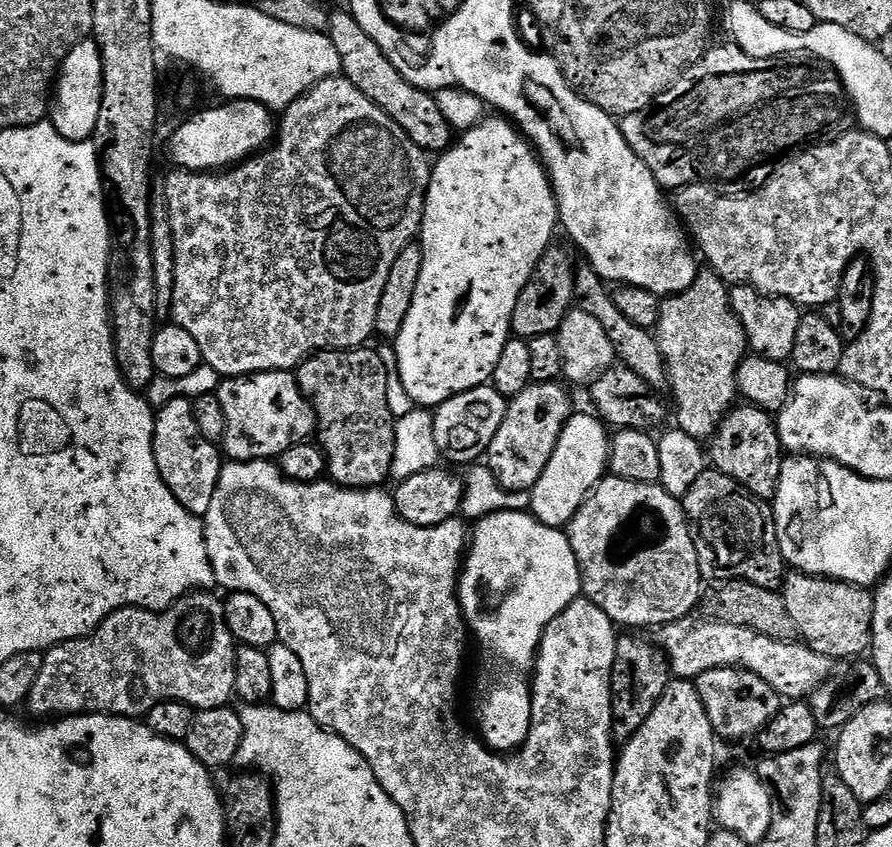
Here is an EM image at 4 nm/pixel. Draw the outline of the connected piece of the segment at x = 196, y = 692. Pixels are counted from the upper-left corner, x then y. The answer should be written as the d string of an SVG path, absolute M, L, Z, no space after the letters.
M208 590L190 592L161 612L120 608L106 617L89 636L67 640L65 644L47 649L43 653L42 671L34 682L34 690L30 690L26 708L36 716L44 716L40 718L89 714L144 718L151 708L158 706L158 702L167 700L189 704L193 710L225 707L236 691L234 662L238 645L230 634L230 626L226 626L224 600L212 594Z

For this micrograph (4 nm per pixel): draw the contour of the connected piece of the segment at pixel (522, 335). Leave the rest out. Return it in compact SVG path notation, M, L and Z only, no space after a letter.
M553 242L548 245L548 248L540 255L539 262L534 266L534 270L522 290L522 294L518 294L518 302L514 306L514 314L512 315L511 335L513 337L530 341L534 338L551 336L562 326L566 314L573 311L575 301L575 276L578 264L577 261L572 261L571 254L568 253L566 249L559 248L558 244L559 243Z

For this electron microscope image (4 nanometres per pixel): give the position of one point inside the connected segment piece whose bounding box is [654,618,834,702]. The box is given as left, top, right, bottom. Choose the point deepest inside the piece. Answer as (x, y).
(692, 646)

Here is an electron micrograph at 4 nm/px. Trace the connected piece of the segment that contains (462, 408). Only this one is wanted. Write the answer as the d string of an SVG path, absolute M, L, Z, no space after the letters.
M491 382L474 390L464 391L440 405L433 415L435 444L444 457L453 465L468 466L477 463L487 453L494 434L498 434L498 426L502 426L502 418L508 409L508 400Z

